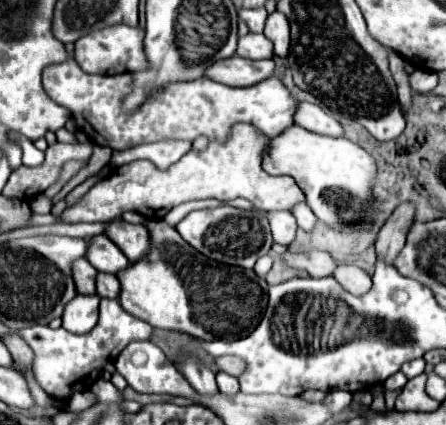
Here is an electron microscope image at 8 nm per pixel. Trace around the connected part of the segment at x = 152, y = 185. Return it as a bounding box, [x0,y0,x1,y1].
[60,123,306,223]

